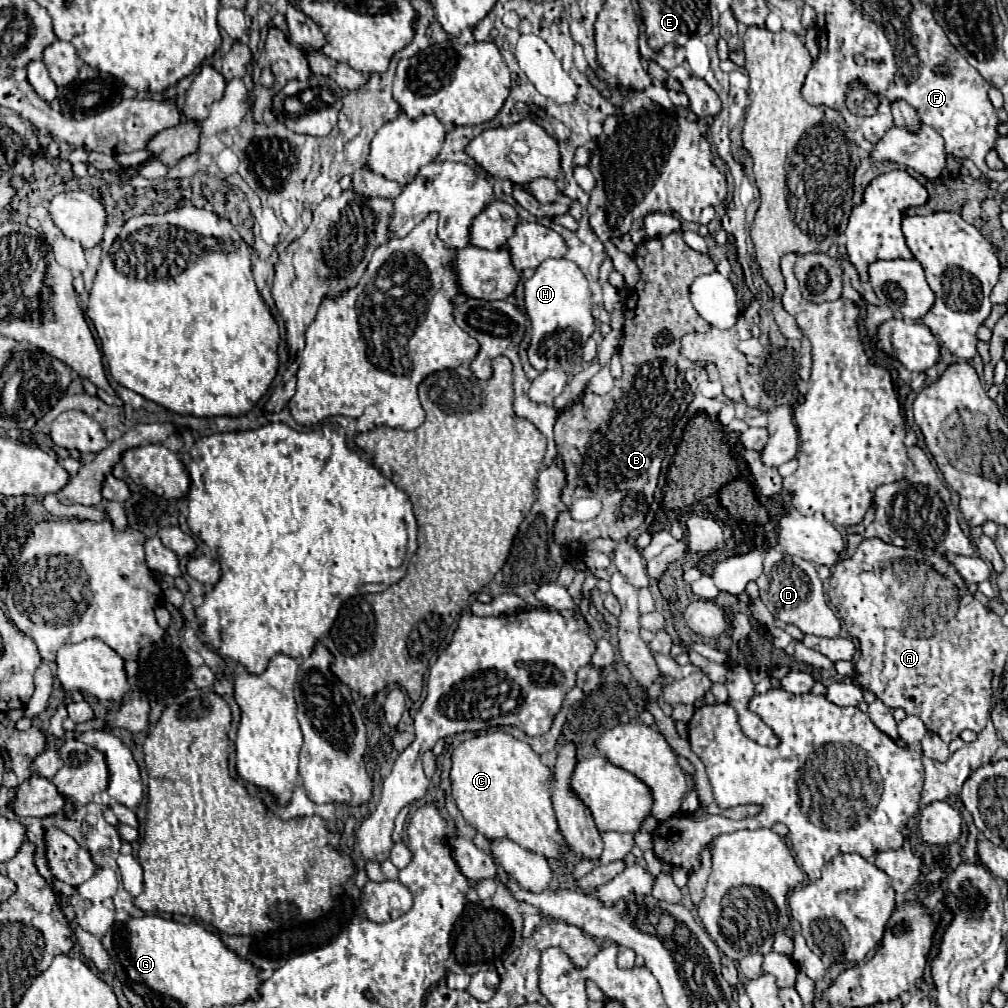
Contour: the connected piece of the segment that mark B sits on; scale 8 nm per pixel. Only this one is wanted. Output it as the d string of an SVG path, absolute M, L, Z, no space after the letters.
M679 232L639 244L635 262L641 278L625 300L625 344L619 350L623 376L605 396L583 394L581 410L577 410L577 404L565 408L555 424L557 458L561 458L561 468L567 474L561 494L563 502L571 506L577 498L593 496L603 504L601 514L587 522L575 522L569 512L557 516L553 536L567 562L581 558L581 552L571 546L607 536L621 542L621 538L627 538L631 530L643 524L673 432L673 418L679 412L681 400L689 404L697 390L693 362L681 356L679 344L685 334L707 332L711 328L695 312L689 300L689 286L697 276L713 272L715 264L709 256L691 250Z

